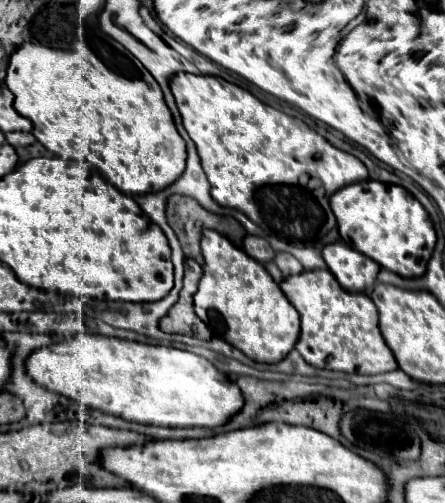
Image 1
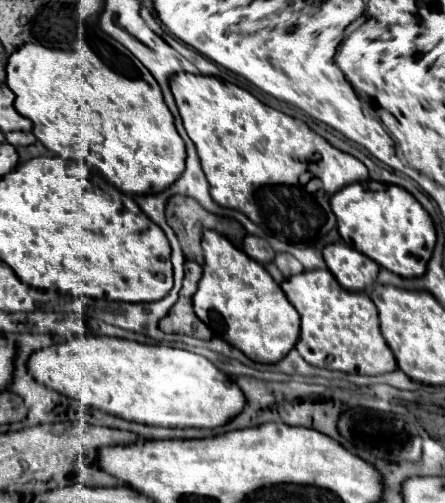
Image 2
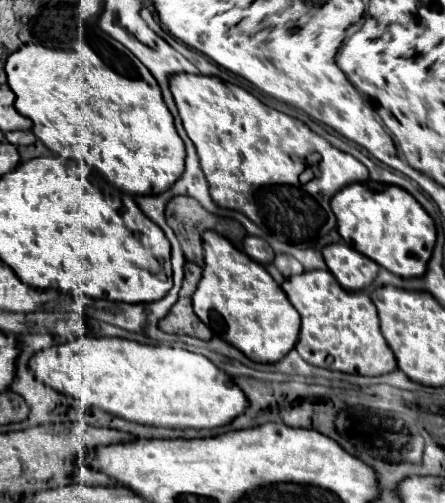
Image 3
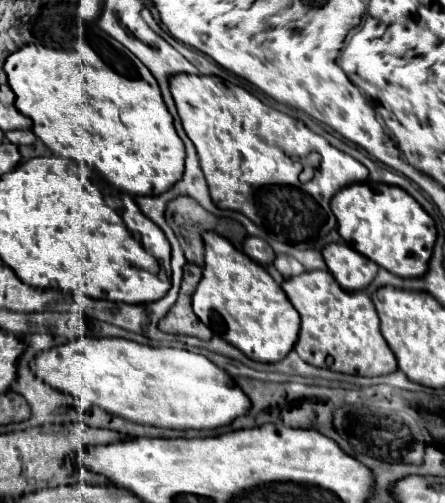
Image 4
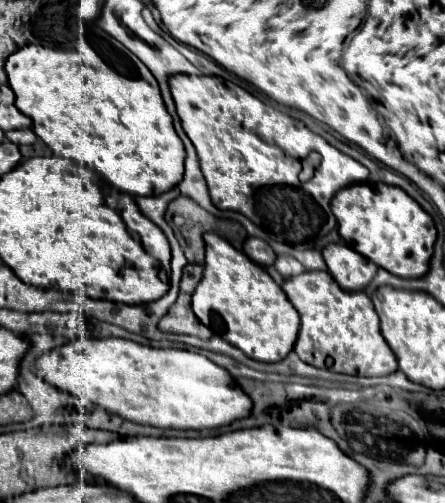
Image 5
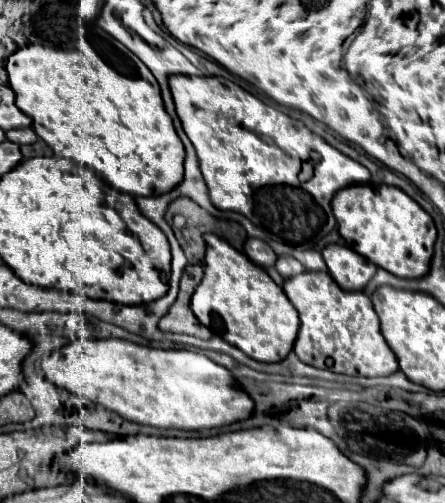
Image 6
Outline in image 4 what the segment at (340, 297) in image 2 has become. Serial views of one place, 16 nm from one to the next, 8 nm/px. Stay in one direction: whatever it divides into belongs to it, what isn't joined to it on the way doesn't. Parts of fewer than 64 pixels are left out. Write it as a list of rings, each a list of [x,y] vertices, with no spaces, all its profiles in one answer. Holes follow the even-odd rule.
[[[327,266],[326,270],[304,268],[304,274],[284,280],[282,290],[302,318],[296,352],[304,362],[318,368],[360,376],[390,374],[398,368],[390,346],[380,334],[378,314],[366,292],[342,290]],[[326,358],[332,358],[332,362],[326,362]]]

